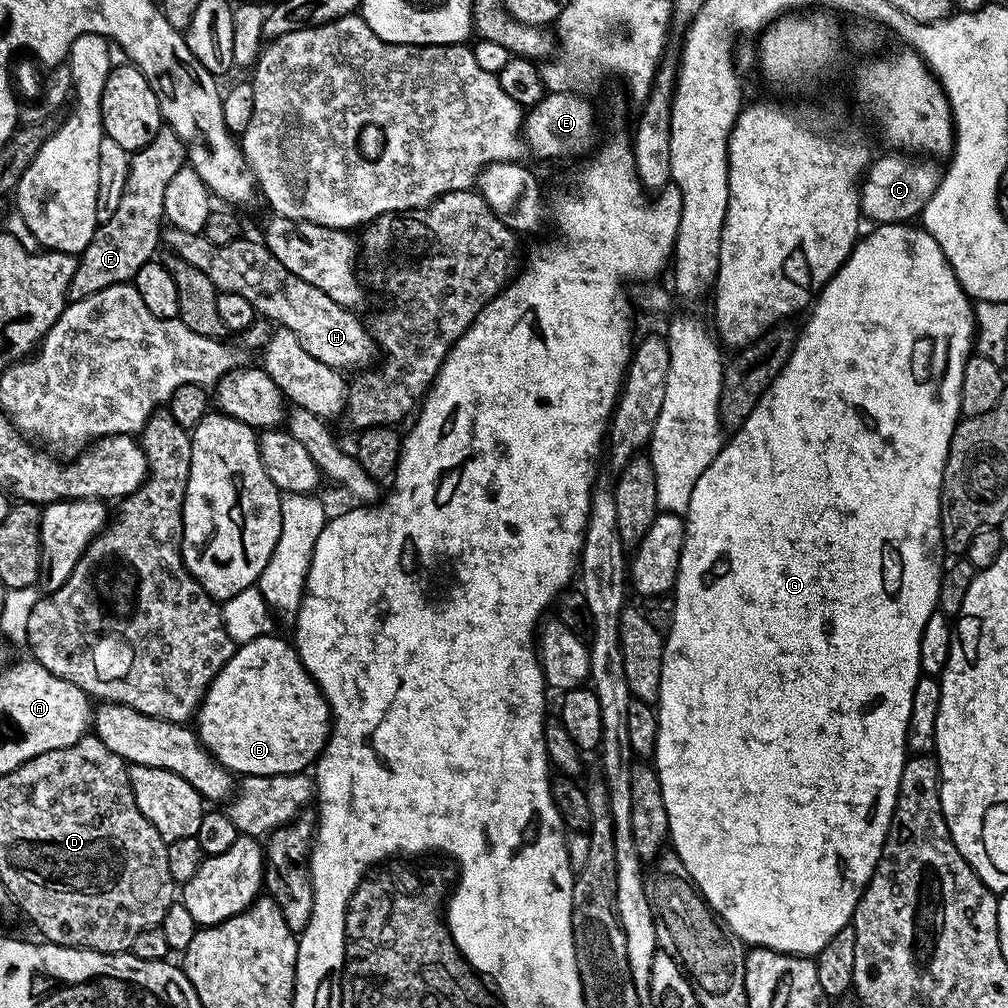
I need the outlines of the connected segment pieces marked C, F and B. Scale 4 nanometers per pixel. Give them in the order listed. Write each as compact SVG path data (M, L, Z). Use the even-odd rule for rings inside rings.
M908 154L888 155L892 156L877 155L860 182L860 210L863 219L872 220L873 225L915 221L941 182L941 169L936 169L931 159L913 158Z
M161 126L158 134L154 134L154 138L146 142L146 146L131 153L126 190L122 190L118 210L114 210L114 218L97 227L90 246L79 253L76 273L68 287L69 301L81 300L98 290L106 290L106 286L135 281L141 266L155 257L152 255L155 254L156 247L161 247L166 186L170 178L174 178L174 174L178 174L178 170L185 166L184 143L167 126Z
M278 636L239 645L212 679L194 717L200 743L223 768L241 777L311 769L332 730L328 700L304 669L295 647Z

